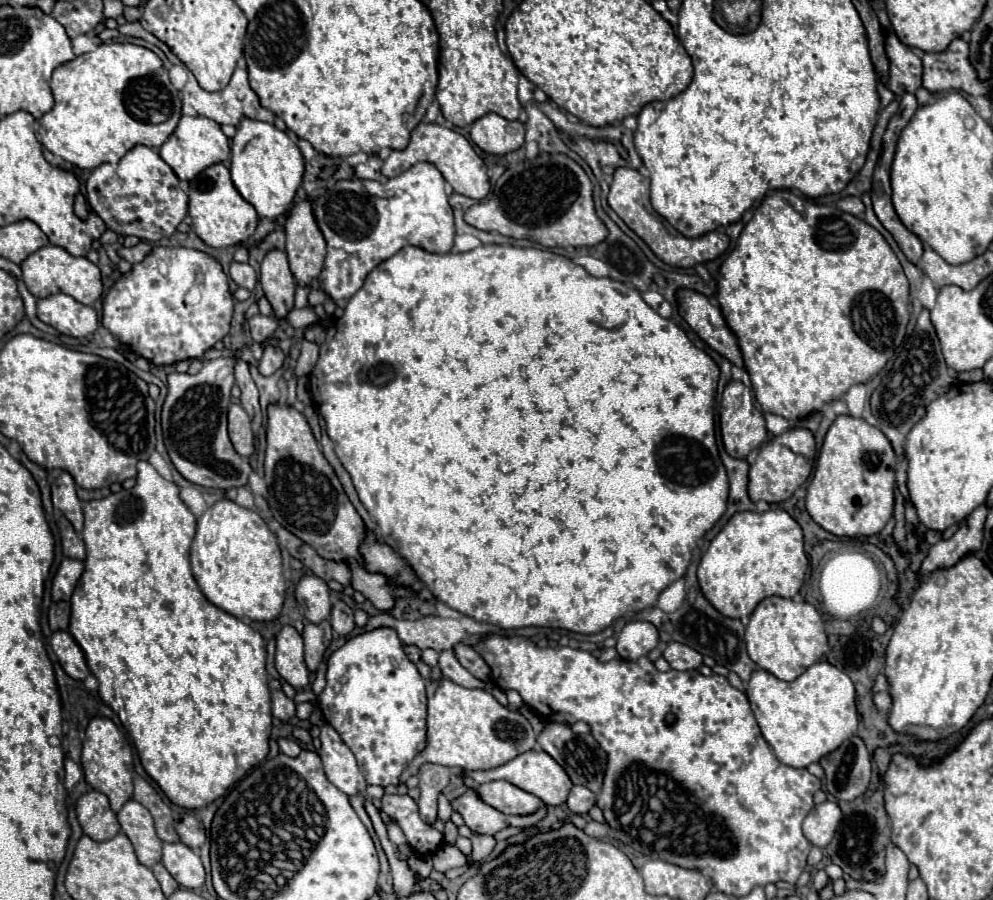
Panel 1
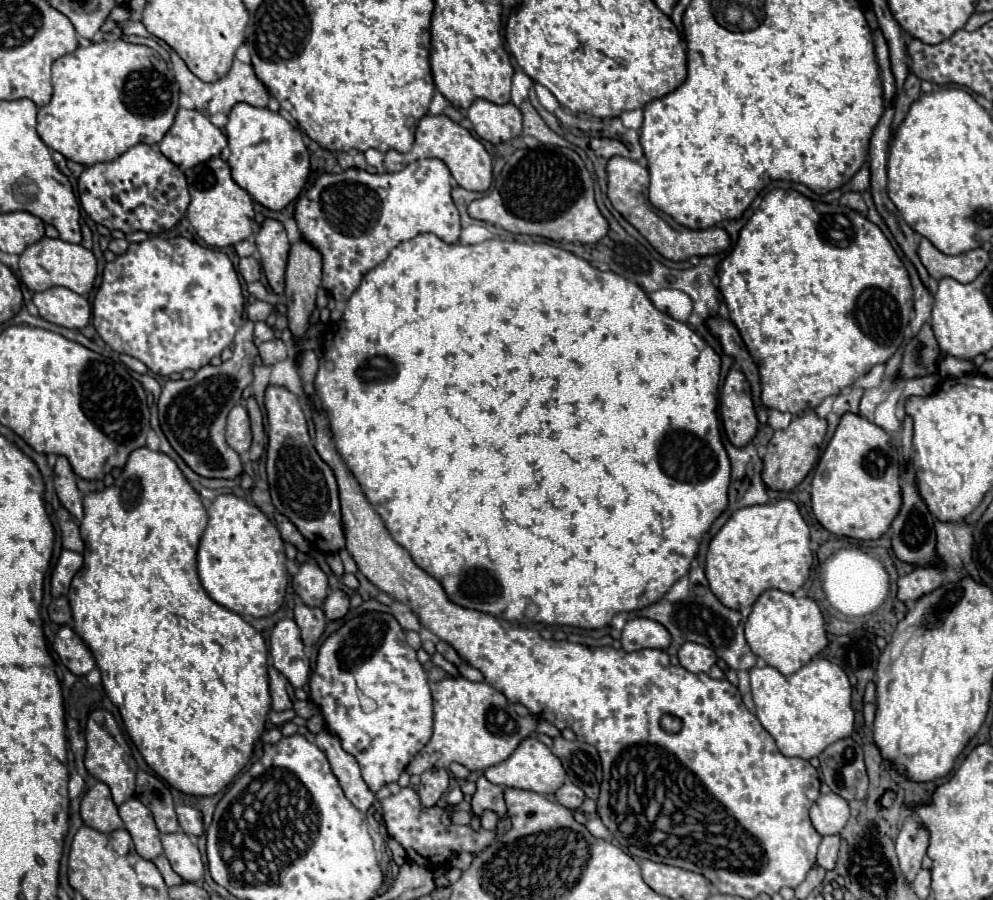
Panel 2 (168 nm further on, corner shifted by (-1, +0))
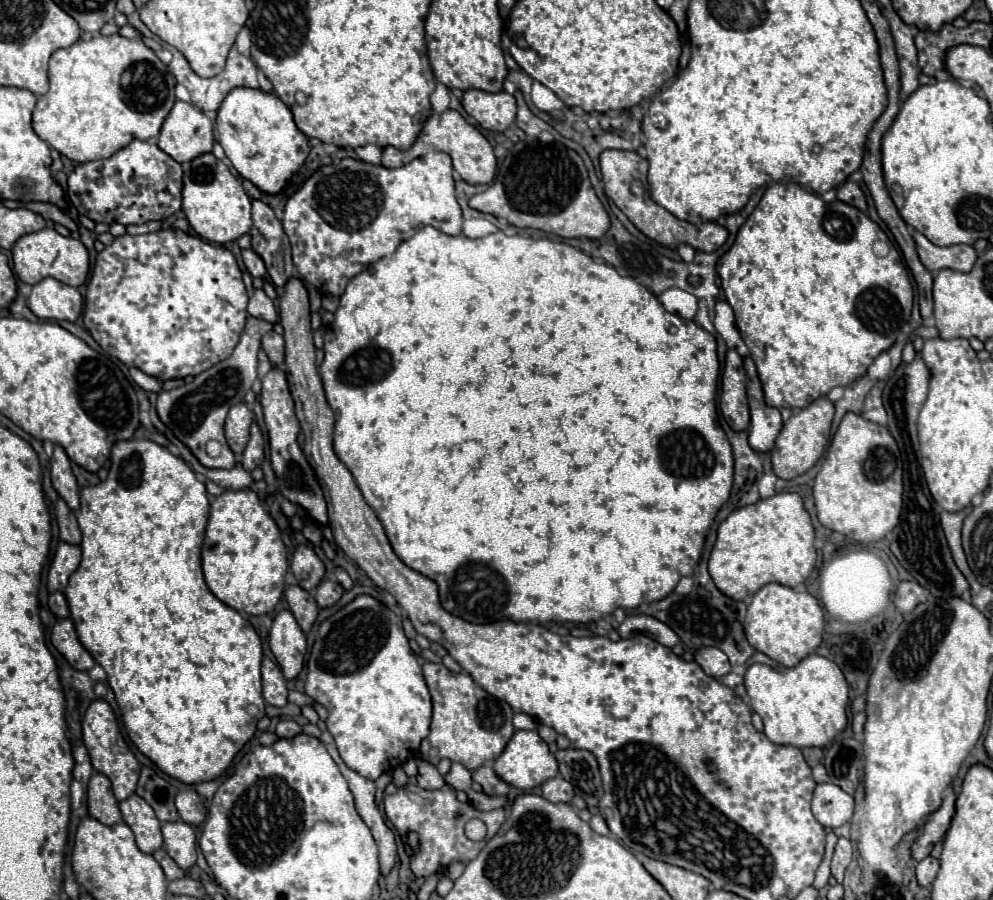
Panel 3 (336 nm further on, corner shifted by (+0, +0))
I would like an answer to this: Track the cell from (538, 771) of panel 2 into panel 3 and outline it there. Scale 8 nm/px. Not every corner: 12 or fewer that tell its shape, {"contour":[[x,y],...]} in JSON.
{"contour":[[517,730],[493,762],[499,778],[533,790],[559,774],[535,730]]}

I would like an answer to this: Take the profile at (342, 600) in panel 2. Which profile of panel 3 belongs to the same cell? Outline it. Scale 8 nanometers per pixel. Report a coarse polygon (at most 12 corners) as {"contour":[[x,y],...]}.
{"contour":[[321,580],[315,600],[321,608],[335,604],[343,588],[335,580]]}

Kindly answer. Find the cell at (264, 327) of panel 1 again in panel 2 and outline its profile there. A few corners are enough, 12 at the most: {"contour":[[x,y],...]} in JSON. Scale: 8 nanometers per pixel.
{"contour":[[256,300],[248,306],[252,322],[264,322],[272,304]]}

